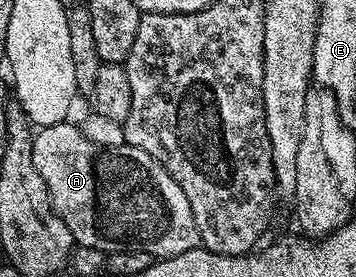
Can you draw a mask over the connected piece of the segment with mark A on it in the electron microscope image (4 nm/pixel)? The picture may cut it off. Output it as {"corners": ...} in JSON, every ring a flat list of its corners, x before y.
{"corners":[[65,122,40,128,32,138,32,153,34,154,34,166,38,170,38,174,42,176,42,182,48,187,48,201,52,203,53,210,66,222,73,241,77,245,90,246,94,250,102,250,105,254,109,252,145,252,154,258,186,254,186,250,201,247,198,226,194,222,194,210,190,206,186,194,182,194,182,186,178,186,178,182,174,182,172,175,154,157,146,154,146,150,138,150,125,143,120,148,98,146,94,142,90,142,90,138,86,138,83,127,76,125,75,128,72,122]]}

